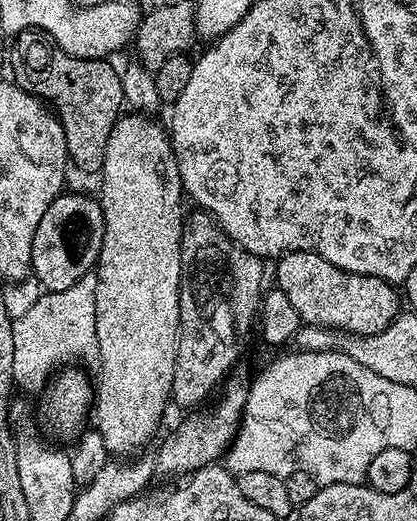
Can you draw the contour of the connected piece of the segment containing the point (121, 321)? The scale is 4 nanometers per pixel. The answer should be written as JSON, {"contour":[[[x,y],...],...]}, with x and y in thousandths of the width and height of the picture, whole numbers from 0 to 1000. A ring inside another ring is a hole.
{"contour":[[[305,215],[288,223],[276,234],[271,253],[261,261],[261,276],[252,284],[252,307],[242,328],[242,344],[247,342],[247,372],[242,370],[242,393],[247,397],[247,428],[252,430],[252,445],[247,447],[247,466],[242,468],[242,484],[237,486],[237,501],[233,505],[235,541],[230,545],[230,626],[233,626],[233,668],[237,670],[237,689],[233,693],[233,708],[237,706],[237,733],[223,741],[223,818],[225,823],[242,829],[242,839],[252,845],[252,860],[259,873],[266,875],[324,875],[336,869],[333,864],[372,831],[381,825],[381,816],[391,810],[391,793],[405,781],[405,766],[410,762],[410,739],[415,737],[415,699],[424,699],[424,653],[429,651],[429,547],[434,545],[434,453],[439,451],[439,428],[444,424],[444,401],[439,403],[436,388],[444,388],[444,367],[439,363],[439,347],[429,336],[424,322],[424,307],[420,305],[420,288],[410,282],[410,269],[403,251],[369,225],[331,215]]]}

